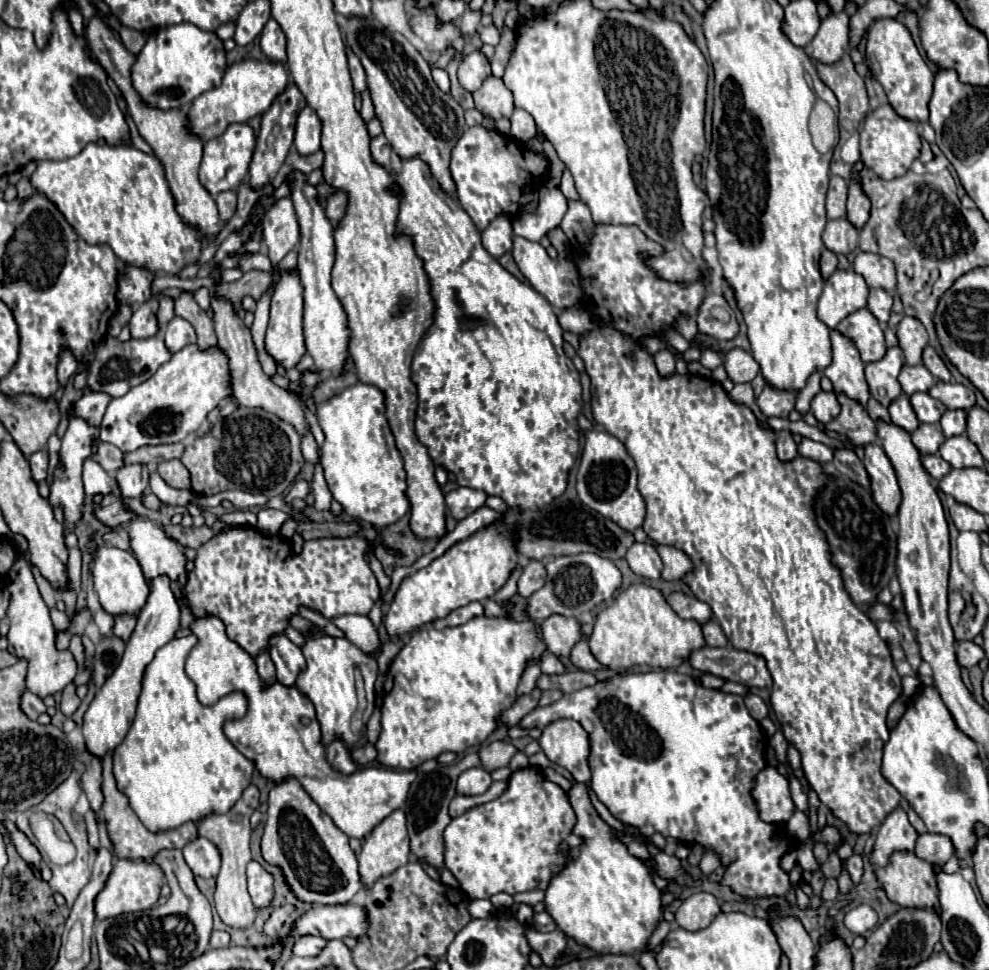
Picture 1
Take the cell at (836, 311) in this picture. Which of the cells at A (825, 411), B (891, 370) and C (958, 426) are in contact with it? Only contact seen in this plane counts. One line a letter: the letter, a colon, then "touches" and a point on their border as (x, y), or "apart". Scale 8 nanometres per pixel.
A: apart
B: apart
C: apart

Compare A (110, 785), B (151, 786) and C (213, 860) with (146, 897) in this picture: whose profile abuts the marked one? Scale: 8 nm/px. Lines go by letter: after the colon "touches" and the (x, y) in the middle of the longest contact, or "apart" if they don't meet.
A: touches (133, 858)
B: apart
C: apart

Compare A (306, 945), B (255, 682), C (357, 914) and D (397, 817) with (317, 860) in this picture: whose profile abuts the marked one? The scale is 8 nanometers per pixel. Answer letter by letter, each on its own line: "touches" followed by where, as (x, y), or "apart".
A: apart
B: touches (315, 803)
C: touches (331, 905)
D: touches (358, 871)

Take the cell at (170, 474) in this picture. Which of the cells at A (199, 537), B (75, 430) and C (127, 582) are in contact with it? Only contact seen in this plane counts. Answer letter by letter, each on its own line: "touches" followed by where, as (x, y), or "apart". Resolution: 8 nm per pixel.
A: apart
B: apart
C: apart

